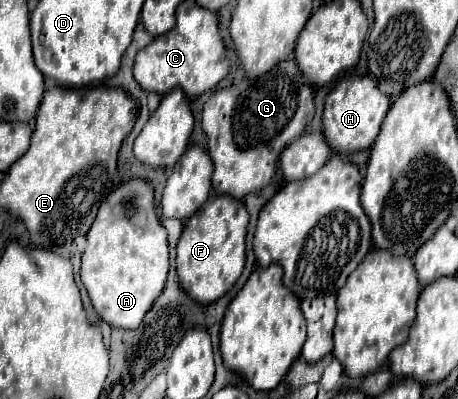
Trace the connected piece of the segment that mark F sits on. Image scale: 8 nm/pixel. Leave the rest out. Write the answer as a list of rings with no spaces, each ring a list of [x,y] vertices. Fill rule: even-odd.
[[[213,196],[191,216],[177,242],[177,278],[181,288],[199,304],[219,300],[243,272],[245,266],[245,232],[249,214],[245,206],[227,196]]]

